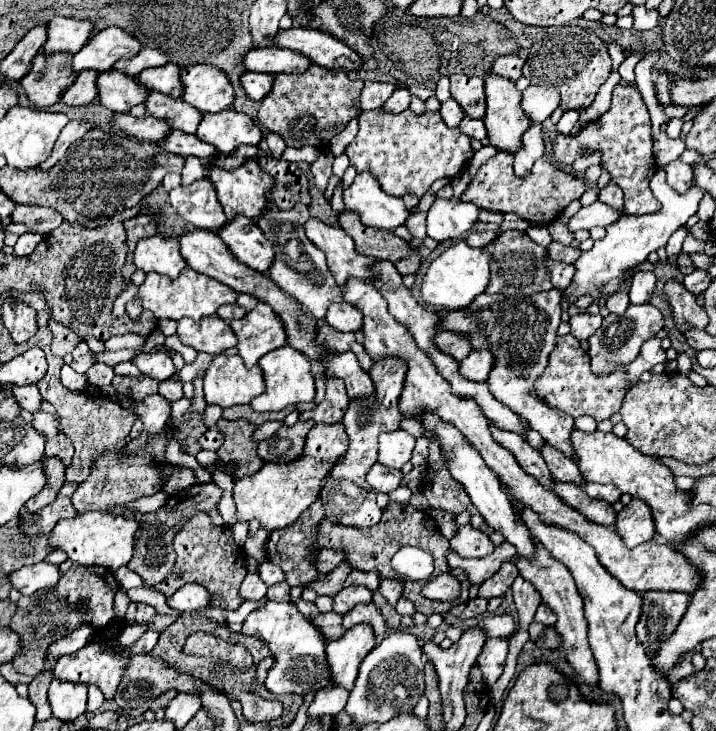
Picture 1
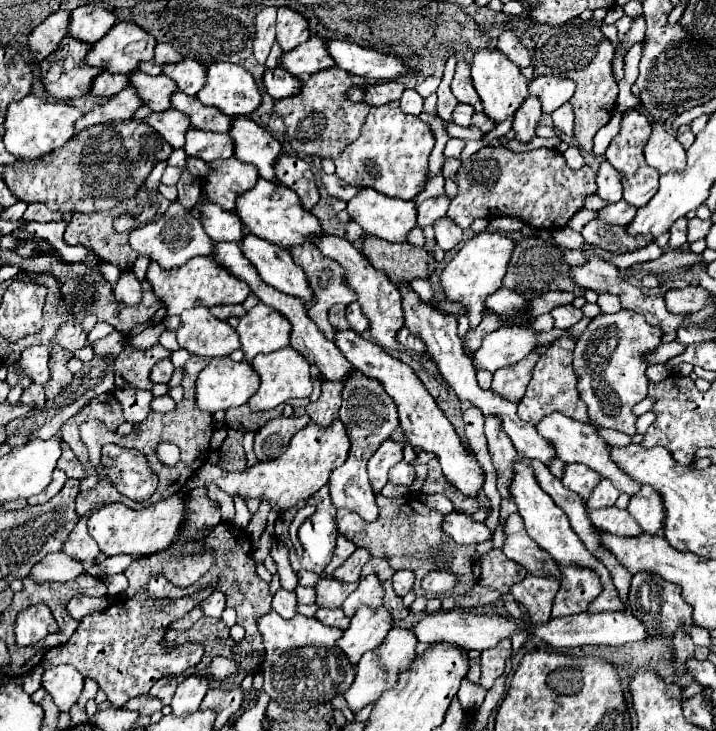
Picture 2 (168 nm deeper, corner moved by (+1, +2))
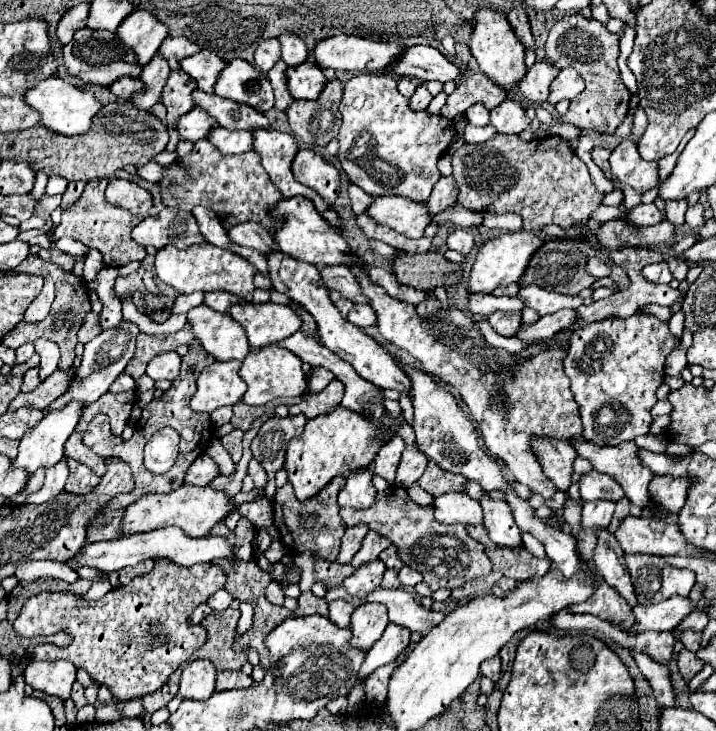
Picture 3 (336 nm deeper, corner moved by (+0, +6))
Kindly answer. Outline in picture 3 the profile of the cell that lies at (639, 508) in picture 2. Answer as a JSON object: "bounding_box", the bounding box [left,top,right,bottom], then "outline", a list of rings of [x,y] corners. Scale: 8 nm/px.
{"bounding_box":[641,476,689,518],"outline":[[[655,476],[649,482],[651,508],[641,510],[641,518],[669,518],[683,508],[689,490],[689,478]]]}

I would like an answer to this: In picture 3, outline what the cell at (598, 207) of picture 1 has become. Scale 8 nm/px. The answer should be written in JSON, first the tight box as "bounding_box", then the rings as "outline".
{"bounding_box":[627,204,661,226],"outline":[[[637,204],[627,212],[627,220],[637,226],[653,226],[661,222],[661,210],[655,204]]]}

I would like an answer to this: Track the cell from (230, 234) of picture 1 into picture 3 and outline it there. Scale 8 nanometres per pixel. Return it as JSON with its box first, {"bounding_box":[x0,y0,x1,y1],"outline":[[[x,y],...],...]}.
{"bounding_box":[267,250,411,394],"outline":[[[273,250],[267,256],[267,266],[269,266],[269,278],[275,290],[287,294],[293,302],[301,304],[315,318],[321,342],[333,354],[339,354],[339,358],[349,362],[361,378],[373,382],[379,388],[391,388],[391,390],[397,390],[399,394],[411,392],[411,382],[405,370],[401,368],[401,364],[373,336],[365,334],[363,330],[359,330],[357,326],[353,326],[349,320],[345,320],[339,314],[339,310],[329,300],[329,290],[323,286],[323,280],[319,278],[319,268],[315,264],[299,262],[295,258],[287,258],[285,254],[279,254],[279,250]]]}

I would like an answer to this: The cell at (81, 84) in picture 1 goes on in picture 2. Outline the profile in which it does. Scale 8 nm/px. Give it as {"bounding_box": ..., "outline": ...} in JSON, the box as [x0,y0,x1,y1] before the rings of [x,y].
{"bounding_box":[90,72,130,98],"outline":[[[102,72],[102,74],[94,80],[94,86],[92,86],[90,92],[92,92],[94,96],[112,98],[112,96],[118,94],[120,90],[124,90],[128,84],[130,84],[130,78],[128,78],[128,76],[112,74],[112,72]]]}

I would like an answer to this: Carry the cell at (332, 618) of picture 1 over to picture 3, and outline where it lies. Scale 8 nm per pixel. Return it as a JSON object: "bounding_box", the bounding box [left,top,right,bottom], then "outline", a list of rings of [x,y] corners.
{"bounding_box":[329,600,355,628],"outline":[[[335,600],[335,602],[329,604],[329,620],[335,622],[337,626],[341,626],[341,628],[347,628],[353,610],[355,610],[355,606],[351,602]]]}

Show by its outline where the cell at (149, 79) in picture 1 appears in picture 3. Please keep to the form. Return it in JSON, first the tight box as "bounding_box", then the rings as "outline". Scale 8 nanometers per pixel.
{"bounding_box":[181,50,225,92],"outline":[[[201,50],[199,54],[187,56],[181,62],[181,70],[187,72],[191,78],[195,78],[197,88],[203,92],[213,92],[213,84],[219,76],[219,70],[223,70],[225,60],[221,60],[211,50]]]}

